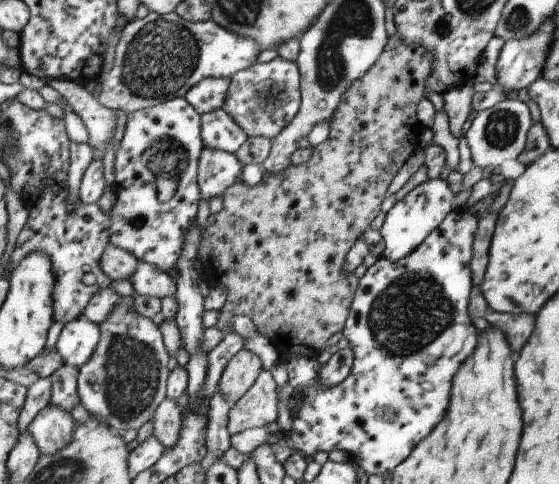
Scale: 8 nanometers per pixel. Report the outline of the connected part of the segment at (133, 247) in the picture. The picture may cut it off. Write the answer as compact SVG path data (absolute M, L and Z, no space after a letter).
M186 97L171 99L165 103L158 103L156 106L147 109L140 109L131 114L127 114L123 138L119 142L115 153L116 180L122 180L122 182L116 186L116 188L118 188L116 193L116 204L110 210L113 218L111 243L114 246L130 251L132 254L135 254L140 261L159 266L162 270L176 269L177 262L185 248L186 233L189 231L191 224L197 220L200 201L203 198L201 184L199 182L199 160L201 159L201 154L204 149L205 144L201 133L201 114L198 114L198 111L192 106L192 104L190 104L190 102L188 102Z

